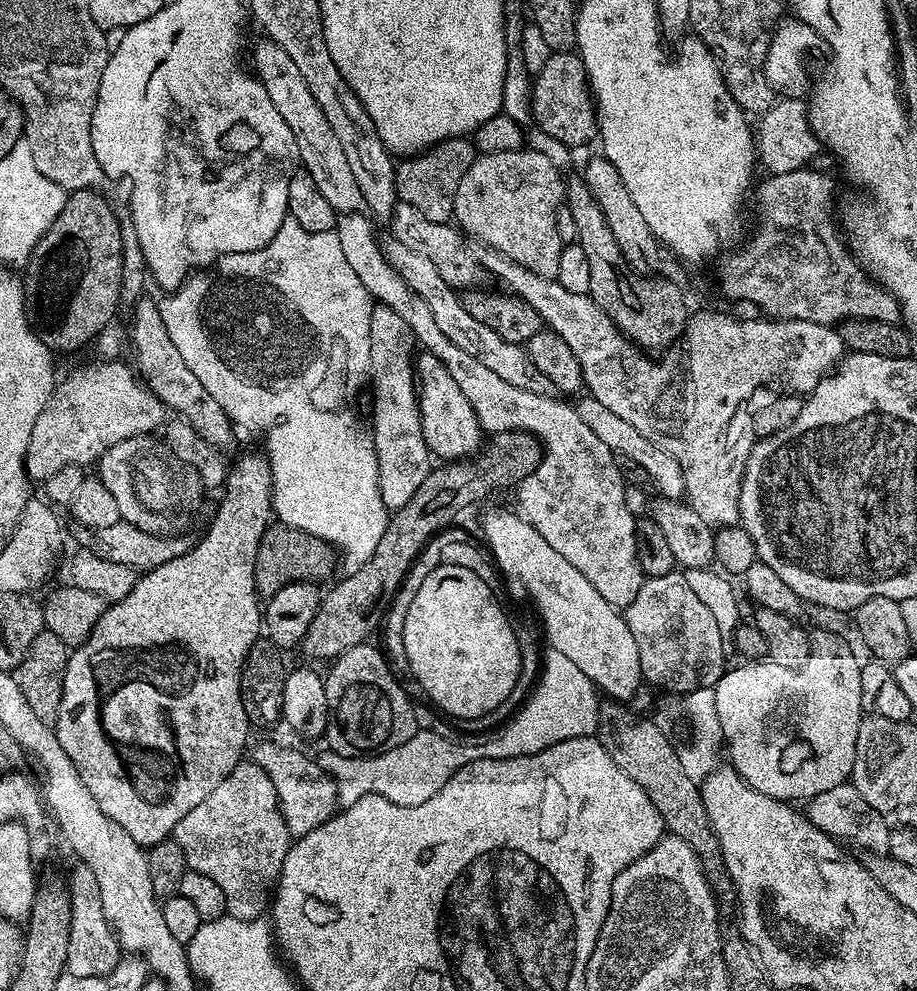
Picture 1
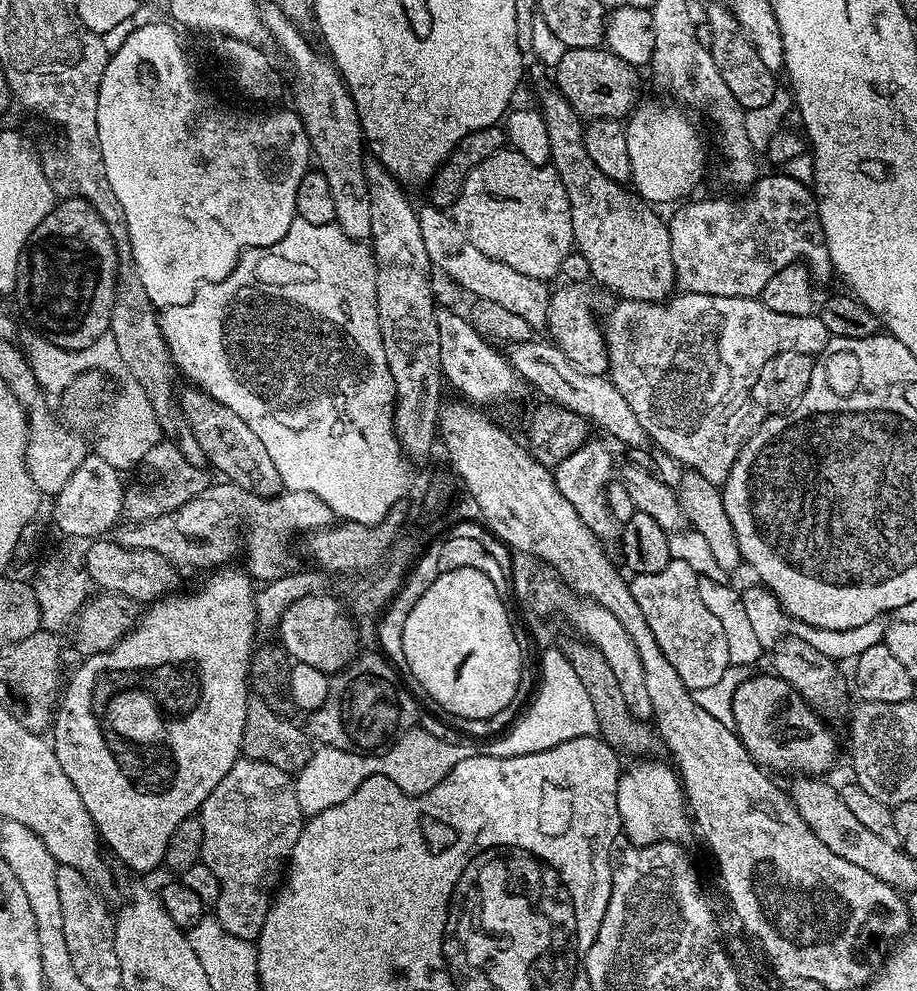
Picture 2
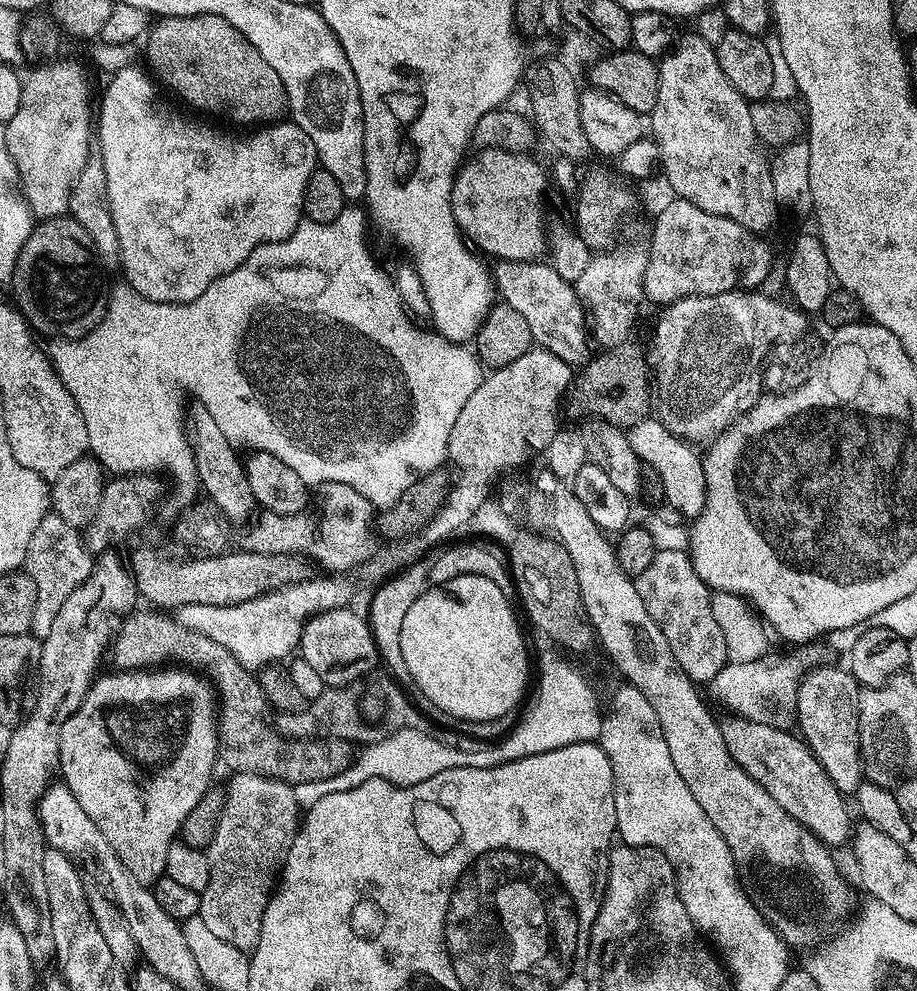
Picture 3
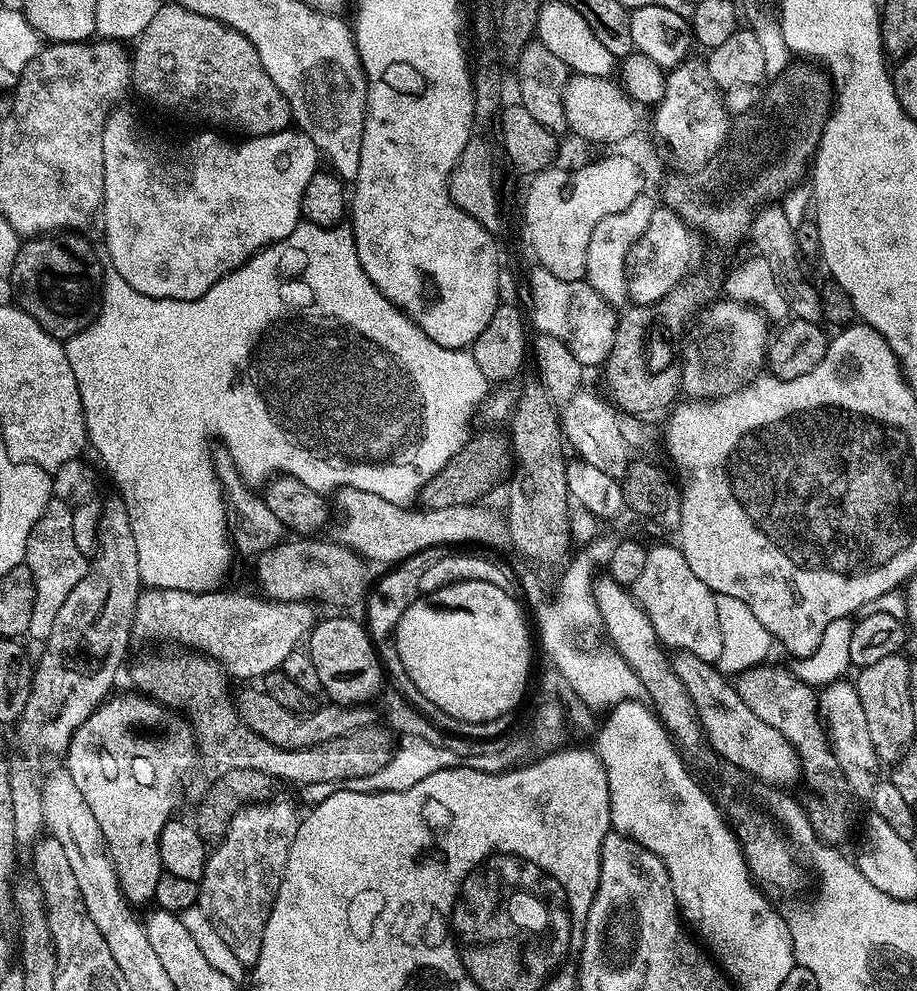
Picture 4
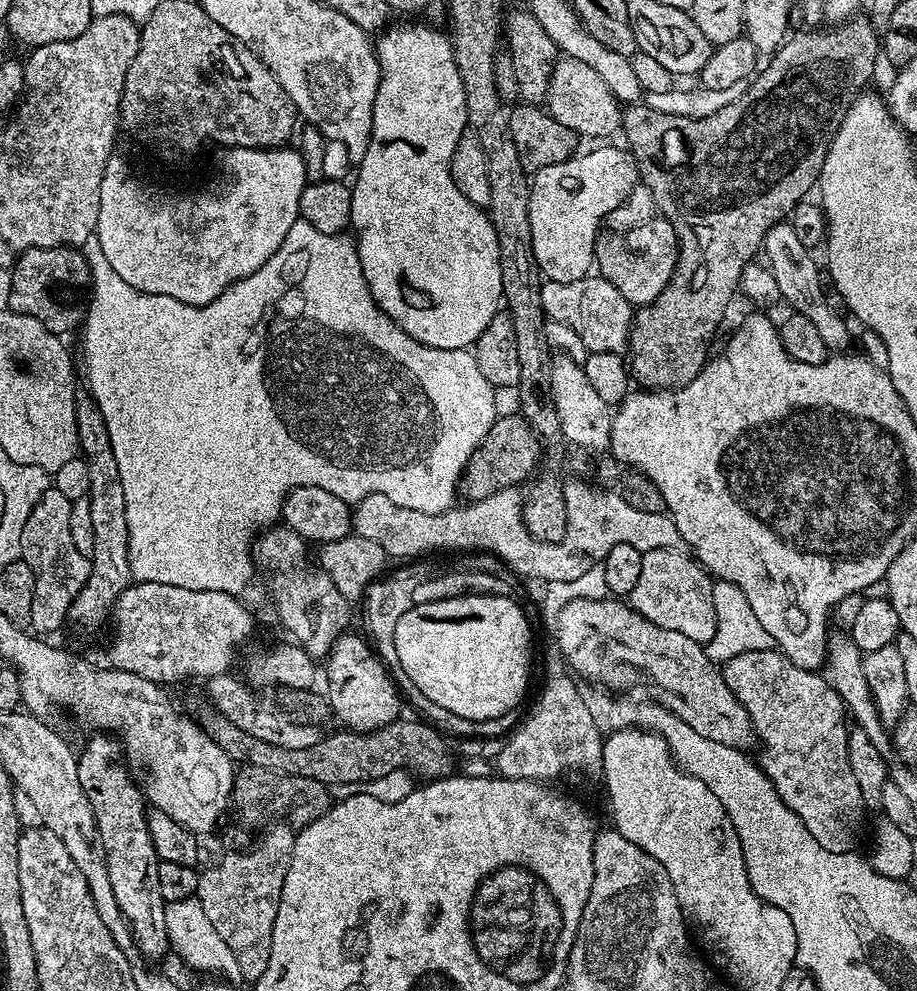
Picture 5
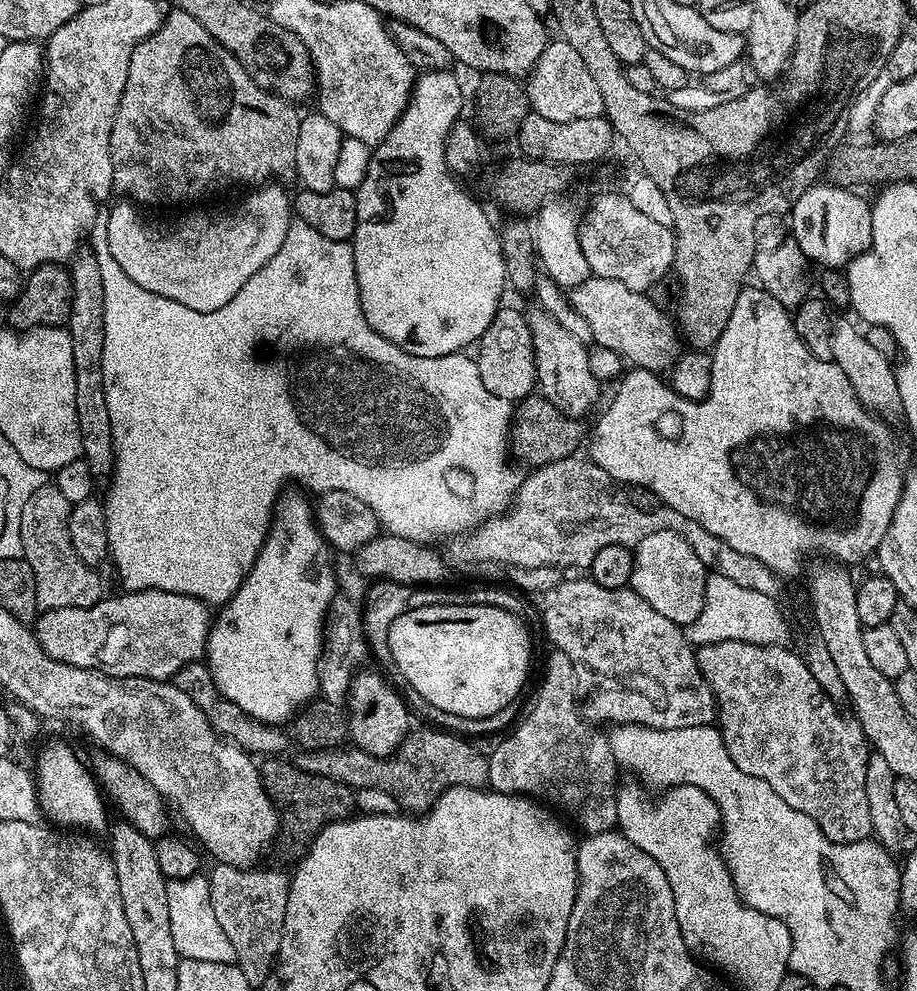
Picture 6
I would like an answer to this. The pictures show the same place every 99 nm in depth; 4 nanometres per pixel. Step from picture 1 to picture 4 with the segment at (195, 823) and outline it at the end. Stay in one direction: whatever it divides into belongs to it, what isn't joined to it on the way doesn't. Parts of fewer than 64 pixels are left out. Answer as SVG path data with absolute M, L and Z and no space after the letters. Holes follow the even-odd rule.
M267 798L240 807L230 818L226 834L211 849L204 876L199 880L198 906L218 930L218 938L230 946L238 962L254 966L262 950L262 934L284 877L290 846L301 817L288 800Z

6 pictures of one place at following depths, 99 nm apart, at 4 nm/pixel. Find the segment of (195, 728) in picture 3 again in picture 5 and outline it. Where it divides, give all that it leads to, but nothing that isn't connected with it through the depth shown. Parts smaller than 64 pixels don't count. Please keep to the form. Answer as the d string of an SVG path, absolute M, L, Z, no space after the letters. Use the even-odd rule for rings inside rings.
M108 734L93 736L96 737L78 752L78 782L82 782L90 810L94 810L98 834L105 846L111 889L132 931L135 951L145 961L160 960L169 955L170 945L166 930L166 905L158 886L161 861L150 838L146 797L126 763L119 739Z

